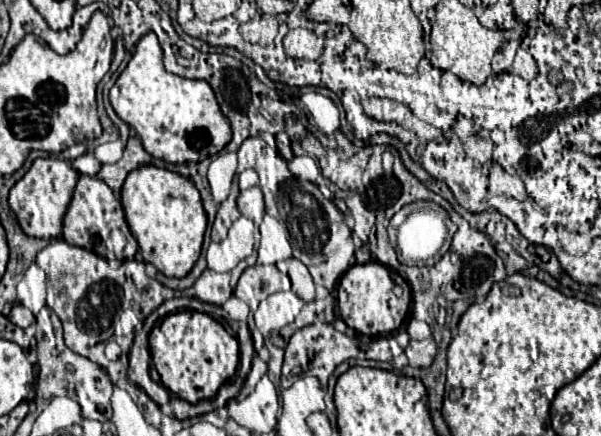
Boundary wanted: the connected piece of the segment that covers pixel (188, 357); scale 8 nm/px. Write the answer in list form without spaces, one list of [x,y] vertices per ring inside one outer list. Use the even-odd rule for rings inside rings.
[[[192,309],[170,313],[152,329],[150,353],[164,387],[188,403],[210,399],[236,373],[240,363],[238,341],[216,319]]]

